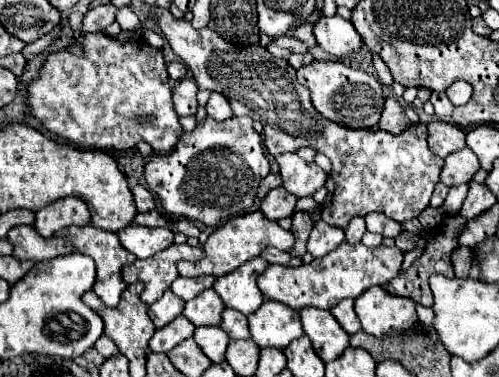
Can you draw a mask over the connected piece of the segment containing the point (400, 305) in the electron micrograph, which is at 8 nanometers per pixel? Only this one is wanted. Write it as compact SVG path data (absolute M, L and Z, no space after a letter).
M381 286L365 290L355 300L355 314L361 320L363 332L371 336L397 336L417 322L415 302L389 294Z

